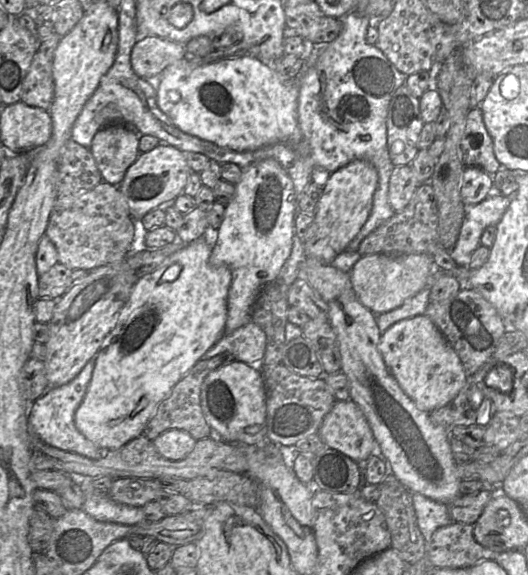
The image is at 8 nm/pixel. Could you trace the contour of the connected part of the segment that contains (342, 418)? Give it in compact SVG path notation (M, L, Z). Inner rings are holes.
M336 400L325 415L318 435L326 447L339 451L355 462L366 462L377 450L370 425L351 400Z

